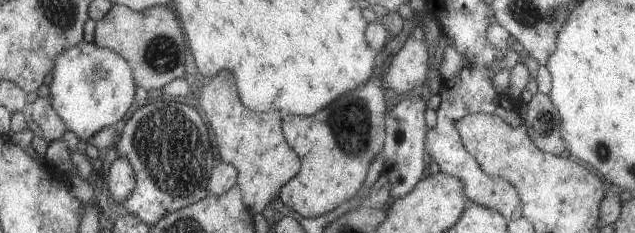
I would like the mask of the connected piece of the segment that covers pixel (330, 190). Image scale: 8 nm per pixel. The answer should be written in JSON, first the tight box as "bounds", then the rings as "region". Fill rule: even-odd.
{"bounds":[278,19,417,217],"region":[[[405,19],[402,23],[401,36],[393,37],[379,50],[374,73],[365,84],[338,97],[315,117],[287,115],[282,119],[282,132],[286,141],[301,159],[299,171],[278,191],[278,199],[287,209],[301,217],[318,217],[332,211],[343,201],[351,199],[365,179],[367,167],[382,151],[383,135],[383,89],[379,83],[376,68],[385,57],[394,56],[403,37],[417,24]],[[382,56],[382,58],[380,58]]]}

